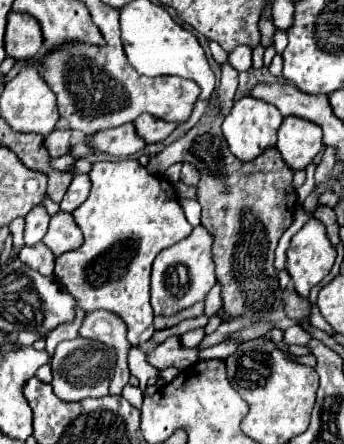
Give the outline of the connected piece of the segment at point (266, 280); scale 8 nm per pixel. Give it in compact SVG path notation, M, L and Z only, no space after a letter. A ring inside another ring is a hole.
M210 112L204 114L194 128L190 128L180 140L166 146L160 154L152 156L148 162L148 172L163 173L171 164L190 162L200 172L198 182L198 202L202 204L202 224L208 232L214 234L214 262L216 262L216 280L222 288L222 310L226 312L226 322L234 318L264 318L268 312L276 310L282 302L282 292L278 284L278 272L274 268L274 250L284 234L284 230L292 224L296 210L296 188L292 186L292 170L284 164L280 152L276 148L266 148L252 162L240 162L228 150L228 144L220 130L222 118L214 118Z

